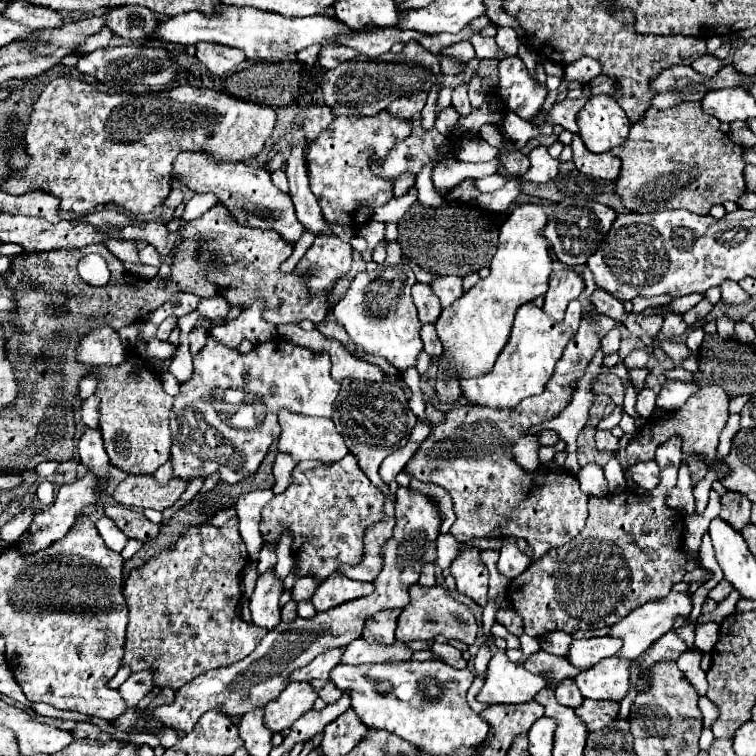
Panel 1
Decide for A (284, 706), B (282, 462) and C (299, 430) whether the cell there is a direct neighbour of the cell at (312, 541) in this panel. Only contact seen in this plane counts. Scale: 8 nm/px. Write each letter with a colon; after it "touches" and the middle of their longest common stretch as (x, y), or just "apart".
A: apart
B: touches (289, 482)
C: touches (321, 462)

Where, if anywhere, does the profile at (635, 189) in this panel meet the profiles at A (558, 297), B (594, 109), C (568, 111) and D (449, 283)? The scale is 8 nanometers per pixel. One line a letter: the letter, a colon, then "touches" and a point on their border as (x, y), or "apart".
A: apart
B: touches (626, 139)
C: apart
D: apart

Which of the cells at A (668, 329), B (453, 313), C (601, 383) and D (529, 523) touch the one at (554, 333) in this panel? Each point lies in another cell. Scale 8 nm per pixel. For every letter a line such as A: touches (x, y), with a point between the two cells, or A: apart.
A: apart
B: touches (504, 345)
C: apart
D: touches (546, 383)

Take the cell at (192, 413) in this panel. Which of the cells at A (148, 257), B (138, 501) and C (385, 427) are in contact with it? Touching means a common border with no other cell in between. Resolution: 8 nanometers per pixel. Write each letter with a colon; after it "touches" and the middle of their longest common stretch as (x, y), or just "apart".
A: apart
B: touches (180, 479)
C: touches (334, 403)

